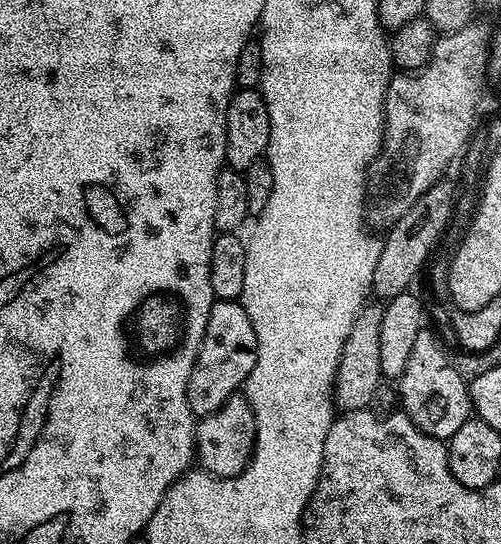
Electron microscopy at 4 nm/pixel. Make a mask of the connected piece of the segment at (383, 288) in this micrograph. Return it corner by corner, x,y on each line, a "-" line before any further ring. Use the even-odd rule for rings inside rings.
444,177
434,183
396,223
390,224
386,232
387,239
382,240
383,248
377,257
377,269
373,269
371,290
374,298
386,301
397,297
412,286
410,283
418,277
419,270
428,266
433,252
446,236
447,228
451,225
451,216
455,213
457,187
449,180
450,178

